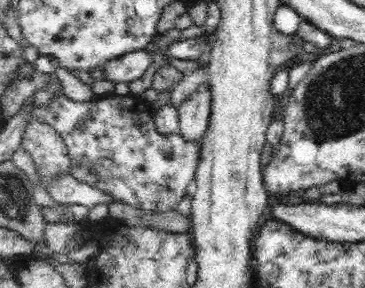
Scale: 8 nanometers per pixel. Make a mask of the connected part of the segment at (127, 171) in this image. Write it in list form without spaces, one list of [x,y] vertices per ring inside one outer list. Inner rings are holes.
[[[133,93],[120,96],[118,94],[103,99],[93,98],[91,101],[75,101],[67,94],[53,96],[49,109],[35,107],[36,115],[43,116],[62,136],[71,156],[71,174],[81,181],[123,198],[129,204],[139,205],[152,211],[175,210],[182,199],[189,181],[195,179],[203,153],[203,145],[207,133],[199,138],[191,139],[183,135],[179,129],[175,132],[163,133],[154,120],[153,108],[144,95]]]

